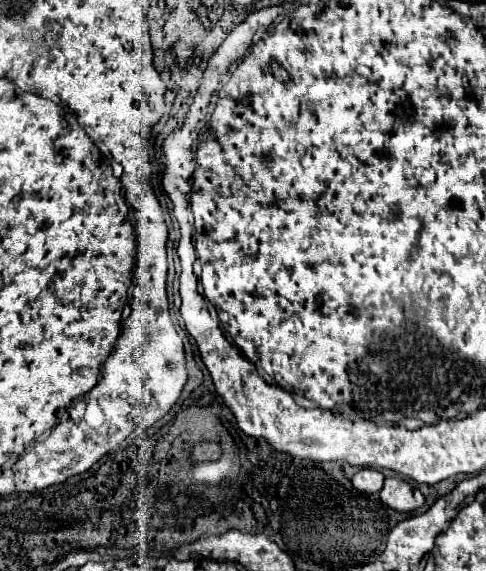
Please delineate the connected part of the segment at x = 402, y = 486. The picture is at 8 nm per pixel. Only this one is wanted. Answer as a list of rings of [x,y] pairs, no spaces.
[[[395,476],[385,478],[385,484],[383,484],[379,494],[381,494],[381,502],[383,504],[387,504],[389,508],[399,510],[399,512],[417,510],[425,502],[425,498],[419,492],[419,488],[415,488],[413,484],[405,482],[403,478],[395,478]]]

